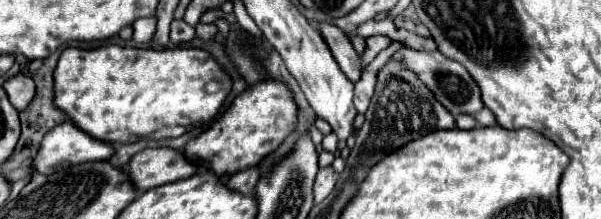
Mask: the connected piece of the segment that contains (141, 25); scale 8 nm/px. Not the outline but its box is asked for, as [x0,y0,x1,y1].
[134,16,156,44]

